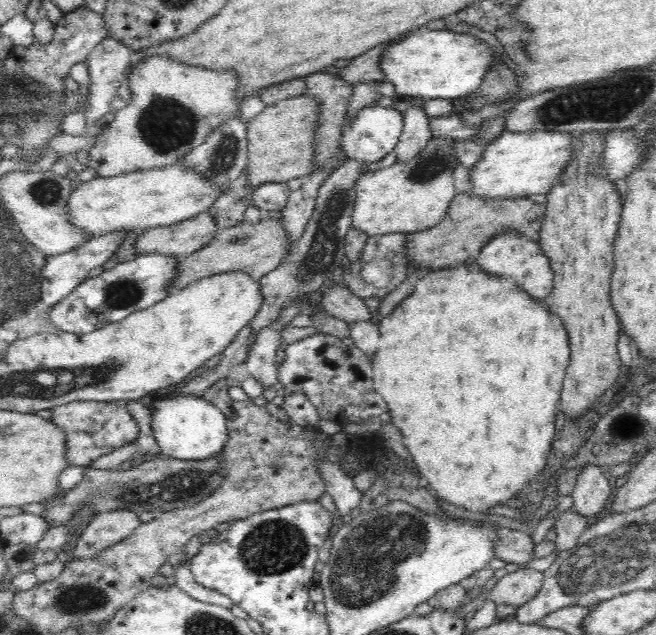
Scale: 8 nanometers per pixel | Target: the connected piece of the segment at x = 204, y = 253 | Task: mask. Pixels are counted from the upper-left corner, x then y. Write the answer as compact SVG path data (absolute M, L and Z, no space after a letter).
M264 210L258 223L242 222L237 226L219 230L205 247L190 256L178 258L175 266L178 276L172 287L184 289L190 283L224 272L248 272L252 280L259 282L281 265L288 252L289 240L282 225L282 218L269 218L269 212Z

